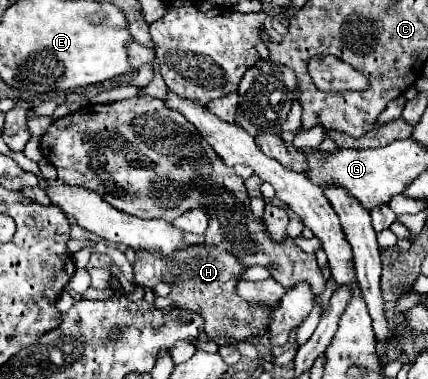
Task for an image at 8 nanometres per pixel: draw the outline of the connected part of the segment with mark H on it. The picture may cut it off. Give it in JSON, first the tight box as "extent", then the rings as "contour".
{"extent":[133,243,269,341],"contour":[[[193,243],[185,249],[173,251],[173,255],[137,251],[133,263],[133,285],[151,289],[157,297],[169,297],[179,309],[199,313],[205,319],[205,333],[213,341],[221,337],[247,341],[267,333],[269,313],[261,307],[251,307],[251,303],[237,295],[237,281],[245,269],[247,267],[233,253],[207,247],[205,243]]]}

